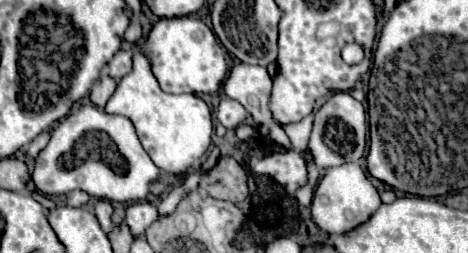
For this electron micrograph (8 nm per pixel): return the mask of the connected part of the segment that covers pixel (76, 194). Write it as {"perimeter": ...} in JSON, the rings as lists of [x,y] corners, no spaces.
{"perimeter":[[[74,190],[74,192],[66,194],[66,204],[68,206],[84,206],[88,200],[90,200],[90,196],[82,190]]]}

